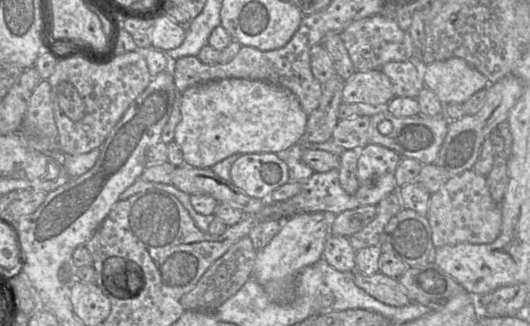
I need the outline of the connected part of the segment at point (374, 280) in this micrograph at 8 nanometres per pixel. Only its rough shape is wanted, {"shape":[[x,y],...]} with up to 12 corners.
{"shape":[[350,273],[370,296],[395,307],[411,302],[397,278]]}

